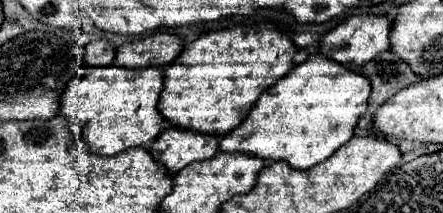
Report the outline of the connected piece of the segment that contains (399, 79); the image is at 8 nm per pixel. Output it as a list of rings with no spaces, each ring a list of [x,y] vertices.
[[[370,60],[368,64],[364,64],[360,68],[360,74],[366,76],[370,80],[372,92],[368,98],[368,110],[360,116],[354,134],[364,136],[370,134],[370,122],[372,122],[372,114],[388,100],[392,98],[398,90],[418,82],[420,78],[412,72],[412,68],[408,68],[408,64],[404,62],[378,62],[378,60]]]

